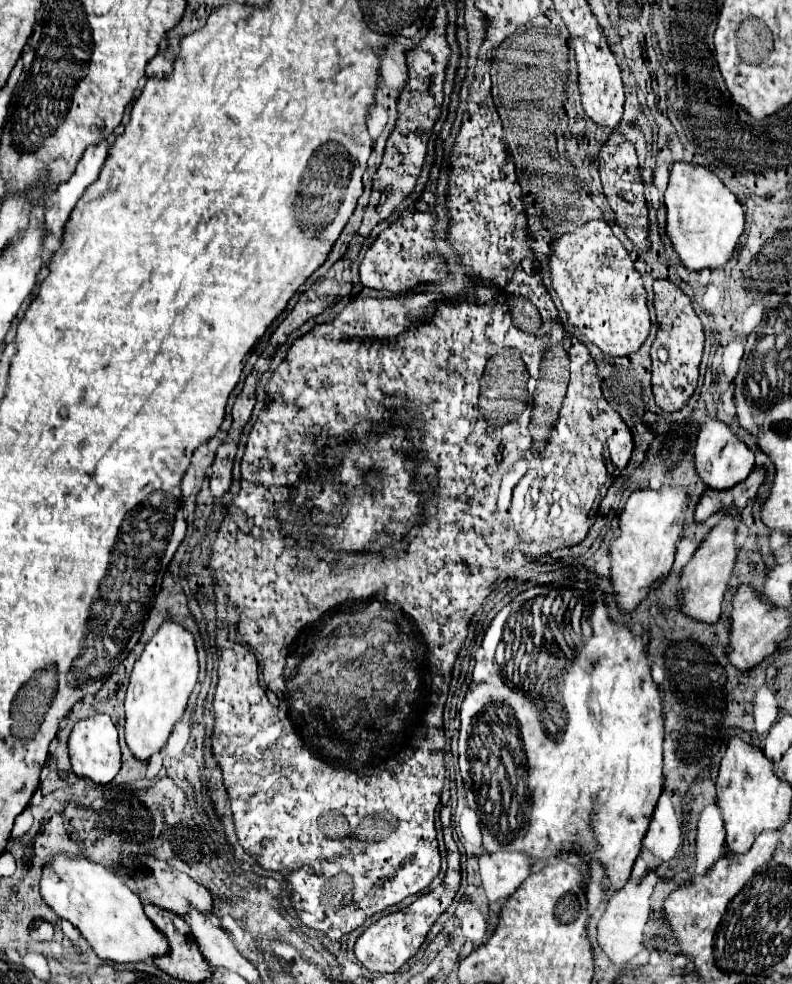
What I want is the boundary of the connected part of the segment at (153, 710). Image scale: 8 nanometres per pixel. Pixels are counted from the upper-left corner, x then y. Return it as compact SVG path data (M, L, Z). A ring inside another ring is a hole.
M166 621L144 647L142 657L132 669L130 685L126 691L126 743L138 761L148 761L156 751L166 745L174 725L182 719L186 711L186 703L196 685L196 677L198 655L194 635L182 625Z

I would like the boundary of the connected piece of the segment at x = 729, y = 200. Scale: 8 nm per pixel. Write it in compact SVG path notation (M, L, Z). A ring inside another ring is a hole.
M674 163L666 189L666 235L690 271L722 267L734 253L736 241L744 231L744 211L734 193L708 169L692 163Z

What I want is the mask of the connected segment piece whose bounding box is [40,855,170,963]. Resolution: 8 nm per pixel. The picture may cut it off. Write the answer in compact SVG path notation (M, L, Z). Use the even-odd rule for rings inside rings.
M56 855L48 867L44 867L44 875L40 881L40 891L44 901L66 921L70 921L82 937L90 943L94 953L102 961L112 961L112 963L140 963L146 959L154 957L164 957L168 955L168 939L156 929L156 925L146 917L144 907L132 889L120 881L120 877L98 863L92 863L84 857L70 857L70 855Z

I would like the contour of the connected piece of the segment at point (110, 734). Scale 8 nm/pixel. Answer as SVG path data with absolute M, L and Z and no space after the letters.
M94 715L90 719L78 721L72 729L70 741L70 761L72 761L72 771L76 777L84 777L94 781L96 785L106 785L110 783L116 773L120 771L120 745L118 745L118 731L116 725L108 715Z

